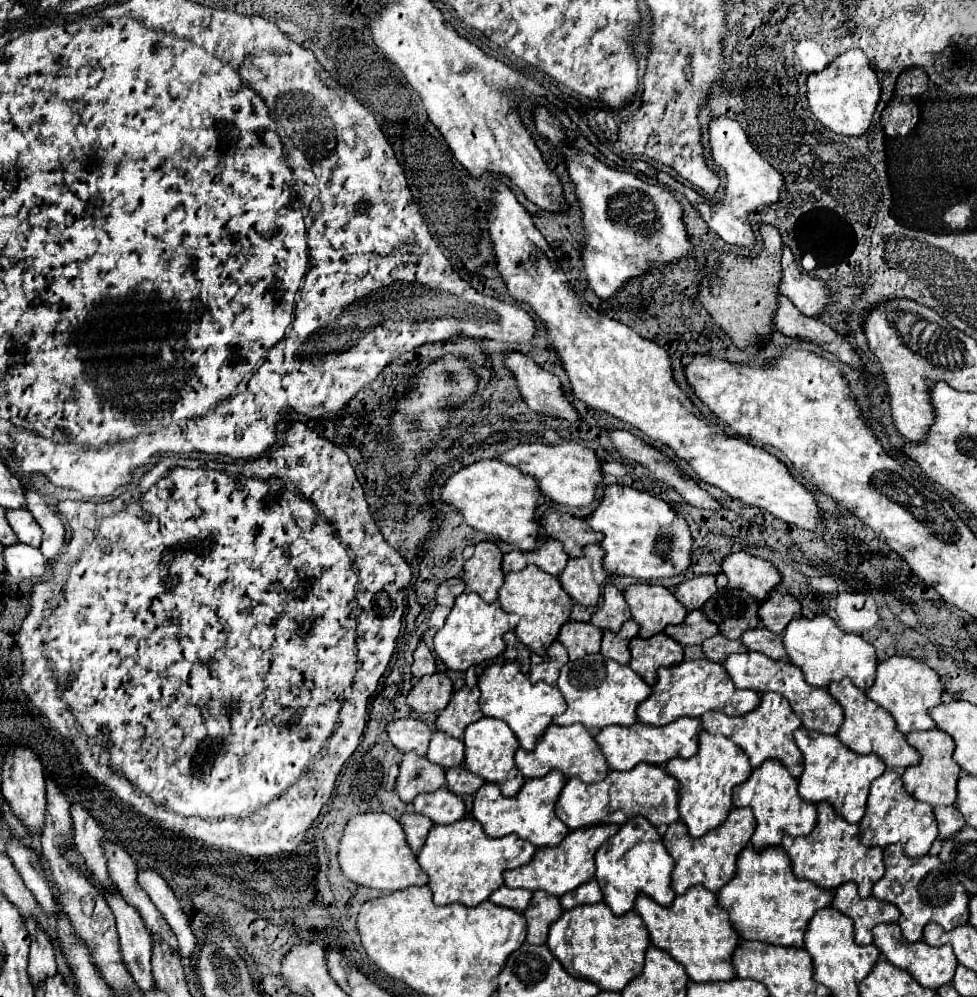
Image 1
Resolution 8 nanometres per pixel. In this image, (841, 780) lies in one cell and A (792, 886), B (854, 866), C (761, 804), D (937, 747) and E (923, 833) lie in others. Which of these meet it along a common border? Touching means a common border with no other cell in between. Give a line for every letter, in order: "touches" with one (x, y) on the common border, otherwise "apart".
A: apart
B: touches (837, 813)
C: touches (800, 796)
D: apart
E: touches (868, 794)

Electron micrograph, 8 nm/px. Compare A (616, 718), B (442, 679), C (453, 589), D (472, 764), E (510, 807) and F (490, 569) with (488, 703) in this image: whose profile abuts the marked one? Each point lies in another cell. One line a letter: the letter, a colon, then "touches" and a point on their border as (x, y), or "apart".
A: touches (565, 702)
B: apart
C: apart
D: touches (507, 726)
E: apart
F: apart

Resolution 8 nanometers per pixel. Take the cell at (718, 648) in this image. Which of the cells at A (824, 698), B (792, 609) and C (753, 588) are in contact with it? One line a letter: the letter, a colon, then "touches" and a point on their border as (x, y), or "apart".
A: touches (733, 653)
B: apart
C: apart

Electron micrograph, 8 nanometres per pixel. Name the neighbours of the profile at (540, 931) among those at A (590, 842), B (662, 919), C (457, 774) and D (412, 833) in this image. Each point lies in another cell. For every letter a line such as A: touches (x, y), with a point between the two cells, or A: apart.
A: touches (546, 892)
B: apart
C: apart
D: apart

